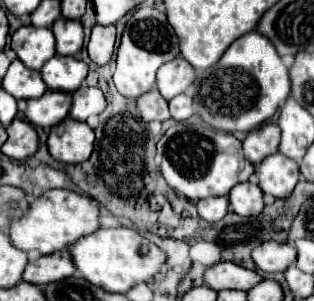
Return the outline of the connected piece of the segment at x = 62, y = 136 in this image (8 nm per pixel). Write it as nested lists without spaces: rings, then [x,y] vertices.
[[[72,117],[54,125],[48,135],[50,155],[60,163],[82,163],[90,157],[94,145],[94,131]]]

